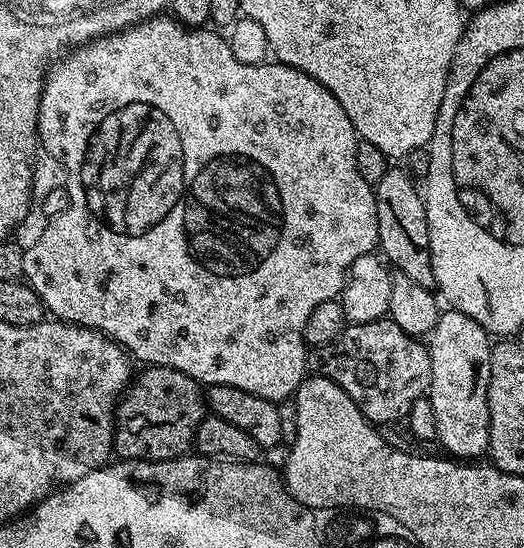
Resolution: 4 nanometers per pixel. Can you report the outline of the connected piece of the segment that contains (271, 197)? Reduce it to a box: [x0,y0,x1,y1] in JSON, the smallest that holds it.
[22,16,378,403]

